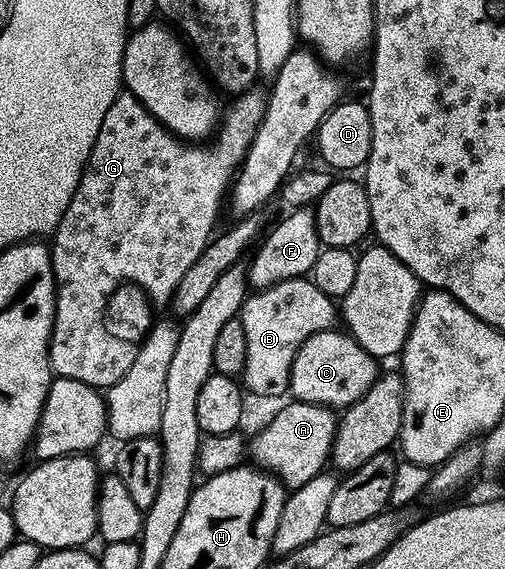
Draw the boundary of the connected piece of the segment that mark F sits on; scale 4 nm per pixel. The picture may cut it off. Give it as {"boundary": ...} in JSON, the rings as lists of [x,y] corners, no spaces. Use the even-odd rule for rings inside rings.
{"boundary":[[[312,207],[297,208],[282,217],[282,220],[273,229],[271,229],[272,227],[268,229],[269,237],[267,237],[267,232],[264,239],[256,245],[258,248],[257,253],[253,256],[253,261],[248,261],[247,280],[254,289],[260,290],[284,280],[308,277],[312,273],[317,256],[323,250],[317,233],[317,213]]]}

